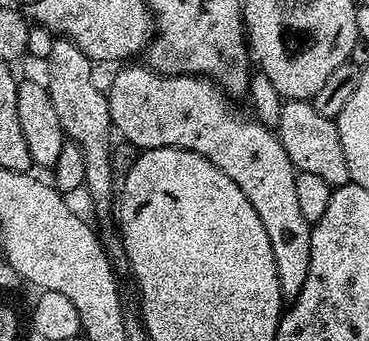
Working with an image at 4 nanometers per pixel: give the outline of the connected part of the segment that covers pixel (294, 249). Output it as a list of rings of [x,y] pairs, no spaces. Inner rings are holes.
[[[147,64],[141,66],[125,65],[112,78],[112,87],[107,87],[108,107],[112,117],[115,133],[120,134],[132,146],[140,146],[141,151],[154,148],[178,147],[189,150],[214,164],[250,200],[254,212],[258,212],[258,220],[262,220],[262,228],[266,228],[266,236],[270,236],[270,248],[274,248],[274,268],[278,268],[278,284],[285,300],[291,300],[302,292],[302,284],[306,284],[306,272],[310,272],[310,240],[312,226],[302,216],[298,205],[298,192],[294,188],[297,169],[290,156],[286,156],[286,148],[282,148],[279,137],[269,127],[263,126],[251,113],[243,114],[235,106],[233,99],[210,78],[202,78],[198,74],[160,74]]]

